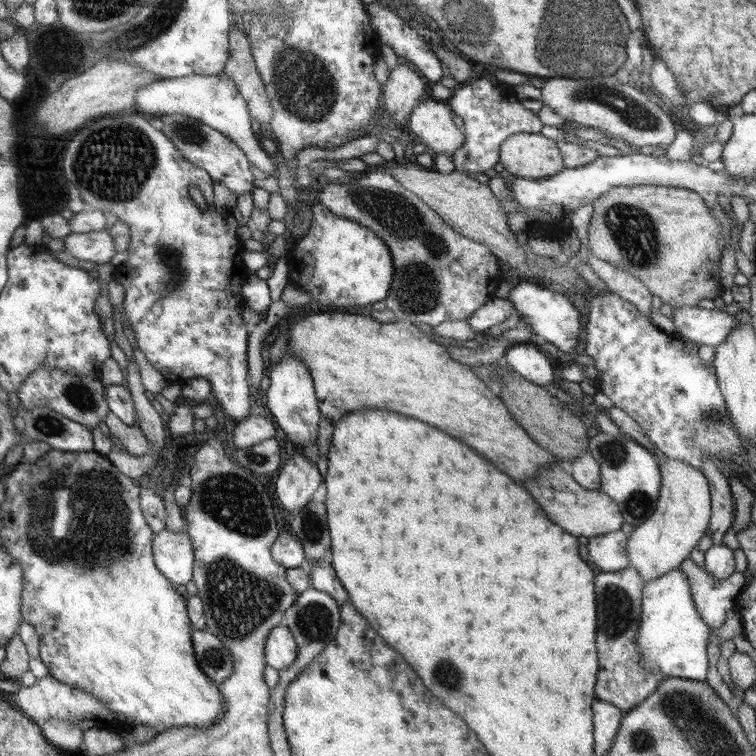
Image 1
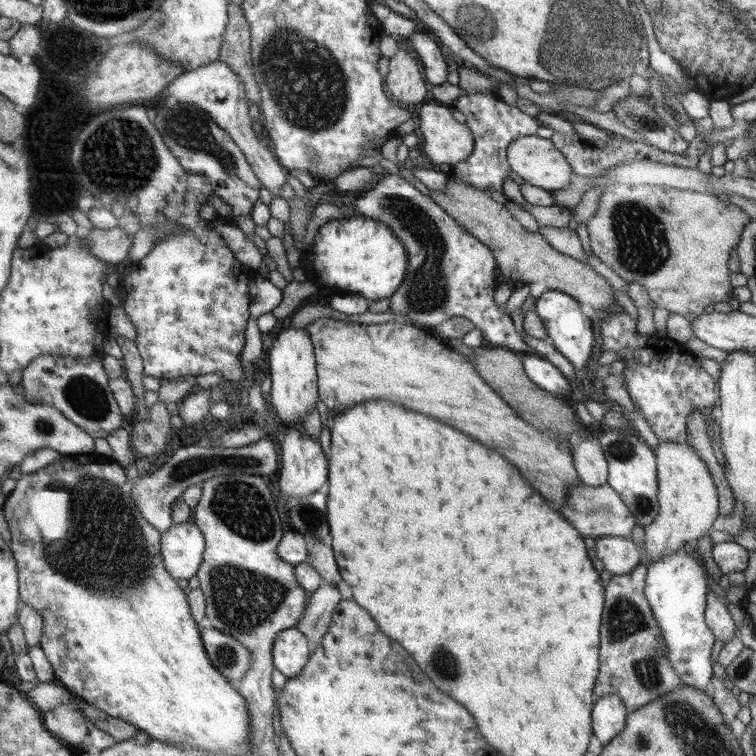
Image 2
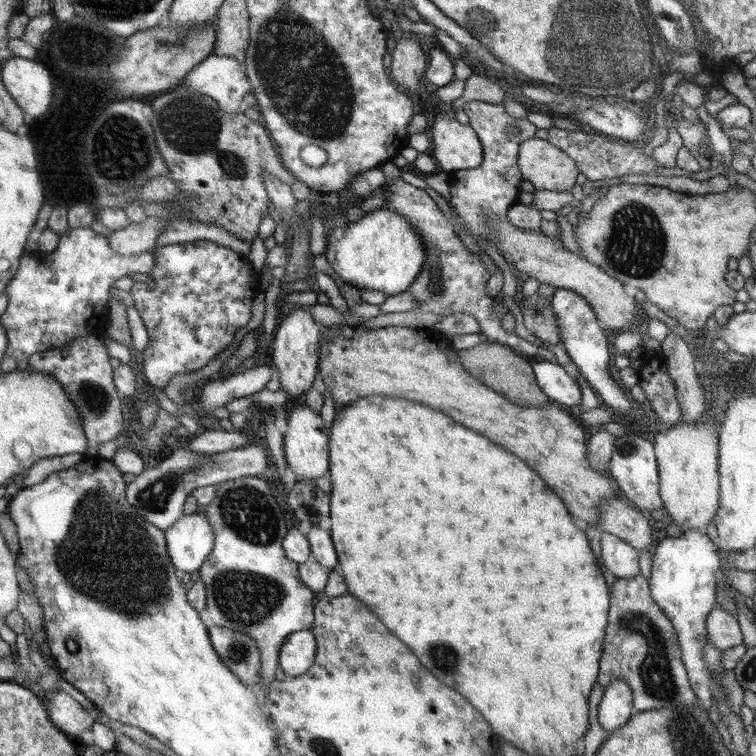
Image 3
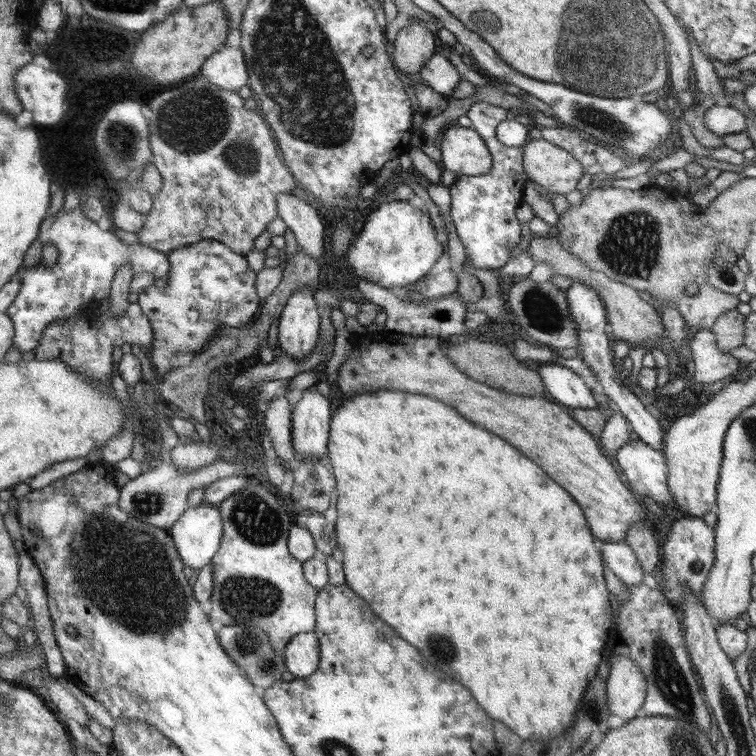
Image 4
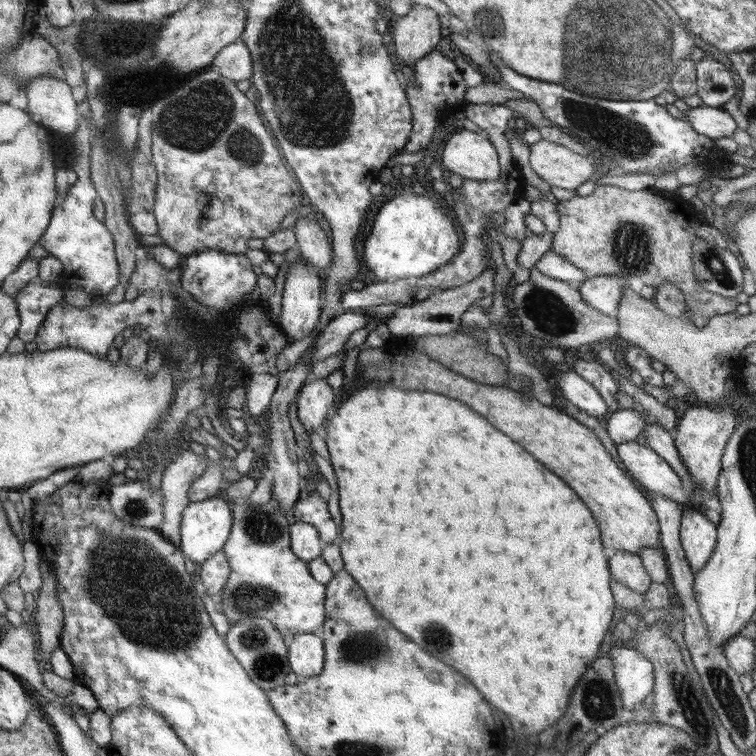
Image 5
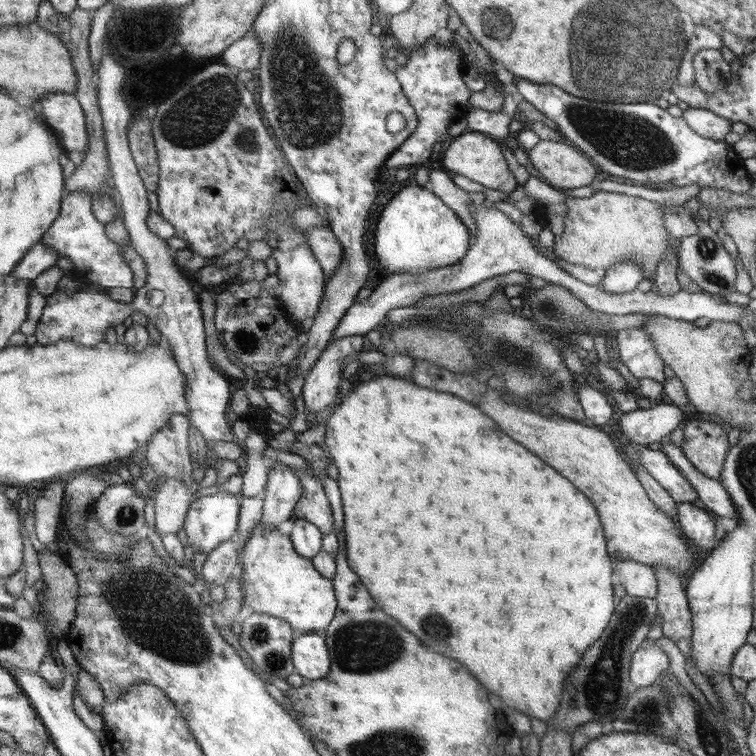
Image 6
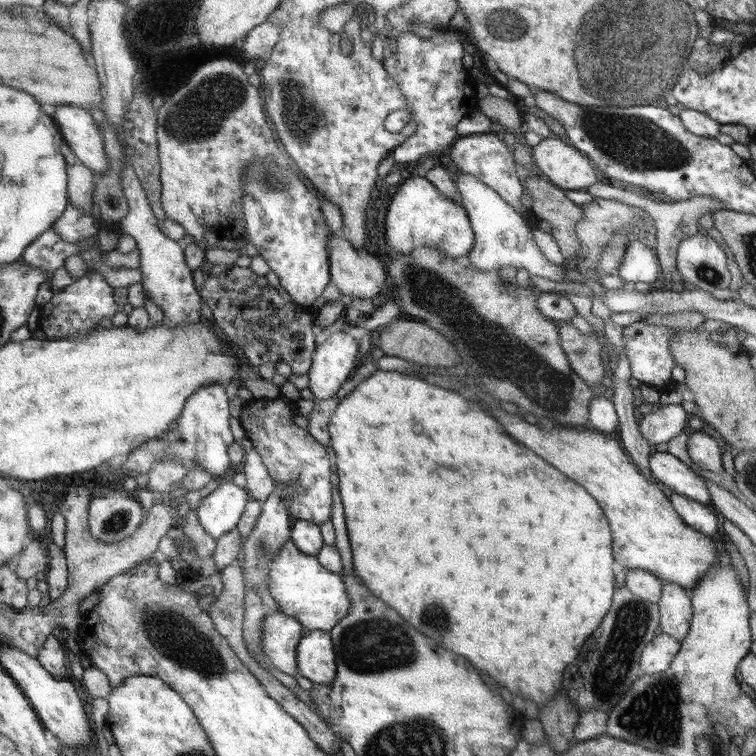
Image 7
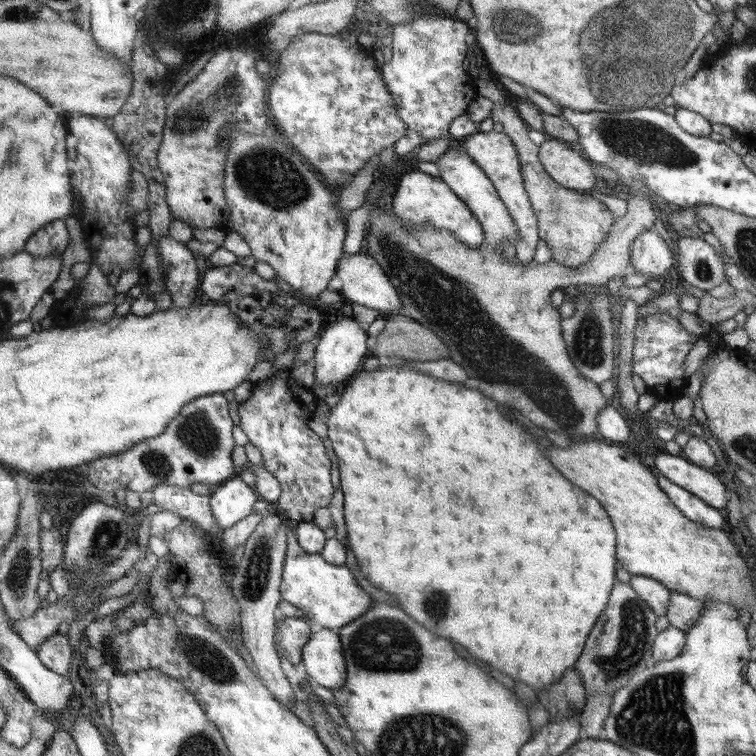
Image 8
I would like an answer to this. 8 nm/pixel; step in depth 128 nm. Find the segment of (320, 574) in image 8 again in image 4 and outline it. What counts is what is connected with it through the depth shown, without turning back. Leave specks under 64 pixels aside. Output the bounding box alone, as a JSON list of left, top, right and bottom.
[208,480,318,653]

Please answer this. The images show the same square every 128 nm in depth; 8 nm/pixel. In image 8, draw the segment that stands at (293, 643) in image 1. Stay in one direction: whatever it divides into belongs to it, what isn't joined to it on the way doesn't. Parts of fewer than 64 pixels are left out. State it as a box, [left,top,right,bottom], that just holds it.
[301,628,349,689]

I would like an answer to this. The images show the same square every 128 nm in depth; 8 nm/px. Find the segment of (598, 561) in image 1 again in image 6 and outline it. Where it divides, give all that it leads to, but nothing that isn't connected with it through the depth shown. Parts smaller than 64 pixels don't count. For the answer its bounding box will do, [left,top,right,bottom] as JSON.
[617,560,660,598]

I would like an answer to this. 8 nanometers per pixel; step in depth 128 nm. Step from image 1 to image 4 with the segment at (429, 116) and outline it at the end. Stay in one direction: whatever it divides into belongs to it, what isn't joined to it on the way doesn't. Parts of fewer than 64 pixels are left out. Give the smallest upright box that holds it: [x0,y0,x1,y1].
[437,122,493,176]

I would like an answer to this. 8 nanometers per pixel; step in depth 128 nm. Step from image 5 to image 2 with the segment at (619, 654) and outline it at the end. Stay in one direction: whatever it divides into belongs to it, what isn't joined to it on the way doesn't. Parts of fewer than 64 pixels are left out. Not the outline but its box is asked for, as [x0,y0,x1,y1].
[594,694,628,748]

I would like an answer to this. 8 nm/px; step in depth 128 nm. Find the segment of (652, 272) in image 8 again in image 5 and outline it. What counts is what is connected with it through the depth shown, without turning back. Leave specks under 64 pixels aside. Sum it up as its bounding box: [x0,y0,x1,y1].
[577,274,626,314]

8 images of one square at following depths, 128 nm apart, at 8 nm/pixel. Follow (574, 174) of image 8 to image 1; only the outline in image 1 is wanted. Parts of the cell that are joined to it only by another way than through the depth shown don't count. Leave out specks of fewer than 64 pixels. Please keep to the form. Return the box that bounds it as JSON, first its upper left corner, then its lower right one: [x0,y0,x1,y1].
[499,134,565,179]

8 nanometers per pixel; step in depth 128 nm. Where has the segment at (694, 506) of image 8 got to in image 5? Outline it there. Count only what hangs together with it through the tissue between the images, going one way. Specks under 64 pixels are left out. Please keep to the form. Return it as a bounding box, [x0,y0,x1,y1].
[679,510,716,573]

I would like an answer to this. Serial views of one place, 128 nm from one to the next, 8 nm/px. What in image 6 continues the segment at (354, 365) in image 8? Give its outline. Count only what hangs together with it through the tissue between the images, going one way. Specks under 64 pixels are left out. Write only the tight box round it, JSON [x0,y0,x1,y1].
[301,335,368,414]

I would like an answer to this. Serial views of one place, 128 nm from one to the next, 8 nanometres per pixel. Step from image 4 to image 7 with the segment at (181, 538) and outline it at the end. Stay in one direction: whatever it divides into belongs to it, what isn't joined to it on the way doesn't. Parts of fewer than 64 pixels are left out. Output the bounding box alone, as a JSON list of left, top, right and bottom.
[196,480,250,539]

